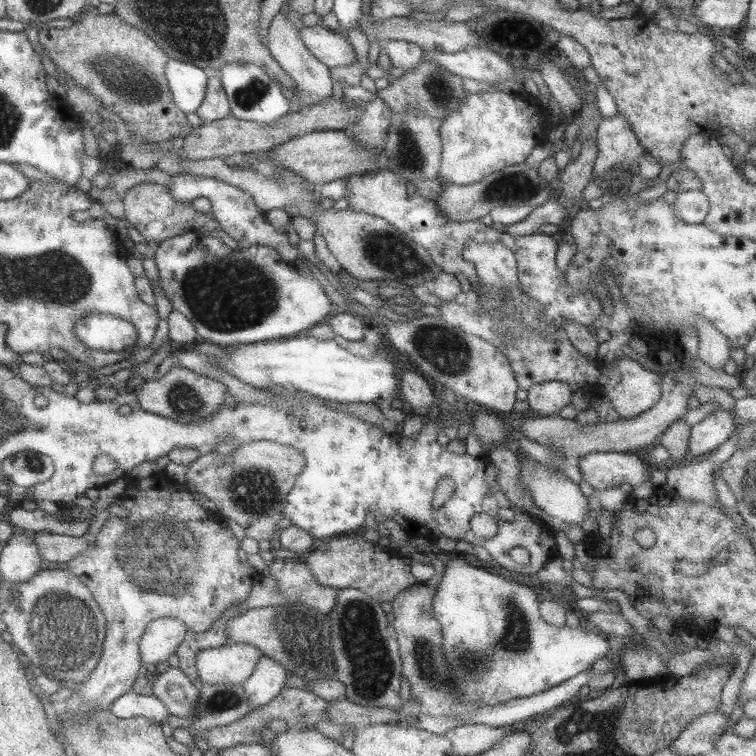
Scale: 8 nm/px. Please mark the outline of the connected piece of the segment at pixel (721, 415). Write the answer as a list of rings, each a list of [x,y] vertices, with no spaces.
[[[713,409],[701,422],[690,428],[687,451],[693,456],[713,453],[719,444],[723,444],[734,430],[736,417],[733,410]]]

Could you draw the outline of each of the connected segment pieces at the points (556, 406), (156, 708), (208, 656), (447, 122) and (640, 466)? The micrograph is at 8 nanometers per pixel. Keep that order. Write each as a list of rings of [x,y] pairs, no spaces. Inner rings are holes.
[[[540,382],[529,387],[526,402],[532,412],[555,415],[570,403],[571,387],[564,382]]]
[[[130,690],[114,701],[113,712],[117,718],[136,716],[151,719],[157,723],[167,722],[166,707],[153,695],[143,696]]]
[[[228,644],[201,650],[195,656],[200,684],[242,684],[264,655],[249,644]]]
[[[497,88],[489,92],[481,90],[468,94],[461,106],[457,106],[456,110],[438,124],[438,135],[442,144],[438,177],[448,184],[464,186],[480,182],[505,166],[522,164],[536,144],[547,141],[547,132],[555,125],[555,118],[547,106],[543,106],[536,97],[524,90],[512,93]]]
[[[593,452],[577,460],[581,478],[593,488],[595,494],[627,482],[632,487],[643,482],[654,482],[649,478],[649,464],[634,452]]]

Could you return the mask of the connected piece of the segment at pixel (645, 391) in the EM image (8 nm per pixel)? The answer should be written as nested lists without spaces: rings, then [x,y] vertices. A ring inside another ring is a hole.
[[[619,362],[617,366],[614,364],[605,364],[607,372],[599,374],[597,383],[603,386],[603,394],[608,396],[613,410],[623,419],[634,418],[640,415],[645,410],[654,406],[659,400],[659,377],[654,376],[649,370],[635,364],[634,366],[627,366],[625,362]]]

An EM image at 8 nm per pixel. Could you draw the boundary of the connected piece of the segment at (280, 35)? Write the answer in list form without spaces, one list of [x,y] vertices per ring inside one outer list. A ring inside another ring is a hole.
[[[277,13],[270,22],[267,31],[267,49],[271,53],[273,60],[279,67],[291,77],[297,99],[289,100],[289,112],[294,113],[307,105],[319,102],[321,99],[329,97],[332,94],[332,80],[329,76],[329,67],[319,62],[309,49],[305,47],[301,37],[299,37],[298,25],[292,20],[285,19],[284,15]]]

